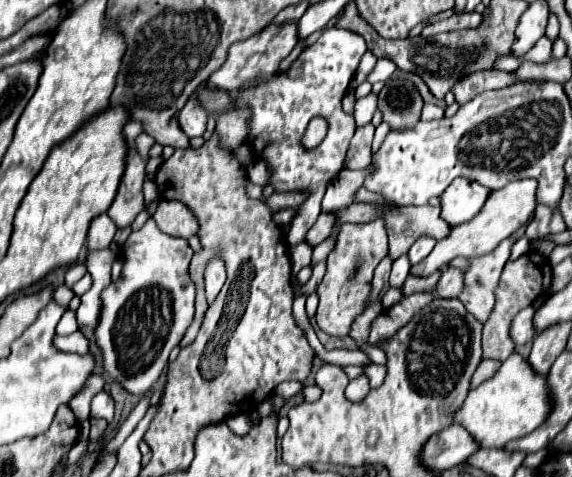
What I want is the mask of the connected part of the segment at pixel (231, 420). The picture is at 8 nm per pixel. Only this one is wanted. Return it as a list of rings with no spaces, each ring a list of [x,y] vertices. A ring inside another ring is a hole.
[[[238,413],[238,415],[234,415],[234,417],[228,417],[226,423],[228,423],[228,427],[230,427],[234,433],[238,433],[238,435],[246,435],[246,433],[250,431],[250,423],[248,423],[248,419],[246,419],[244,413]]]

